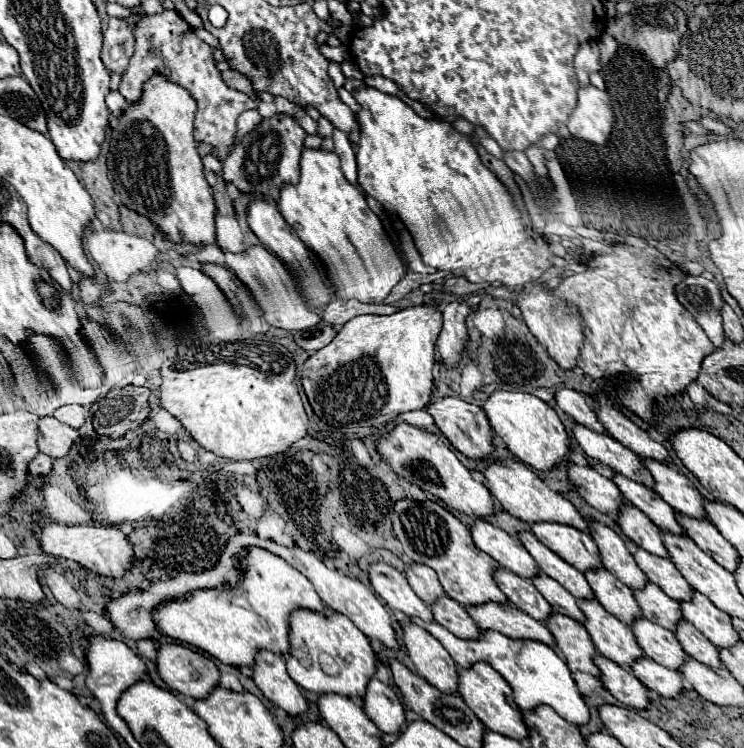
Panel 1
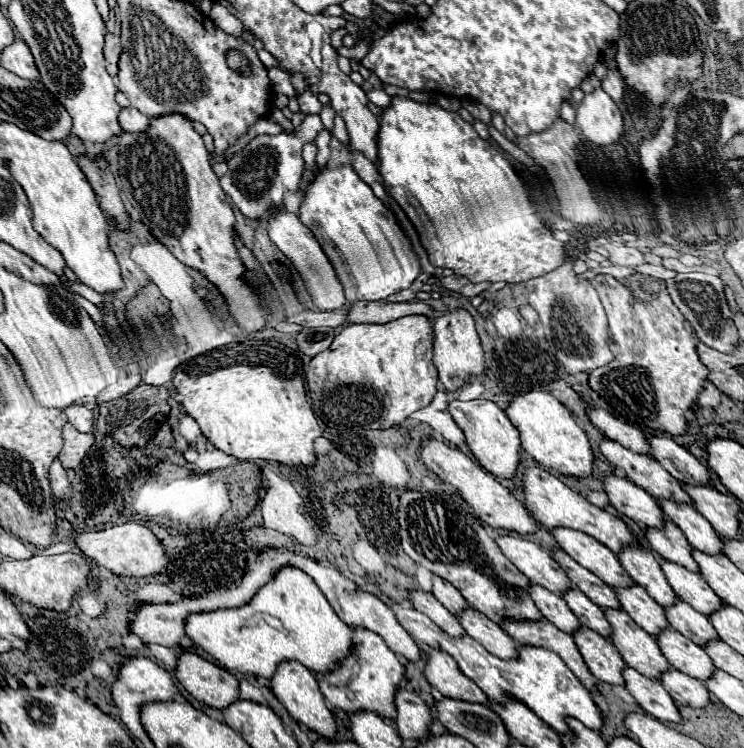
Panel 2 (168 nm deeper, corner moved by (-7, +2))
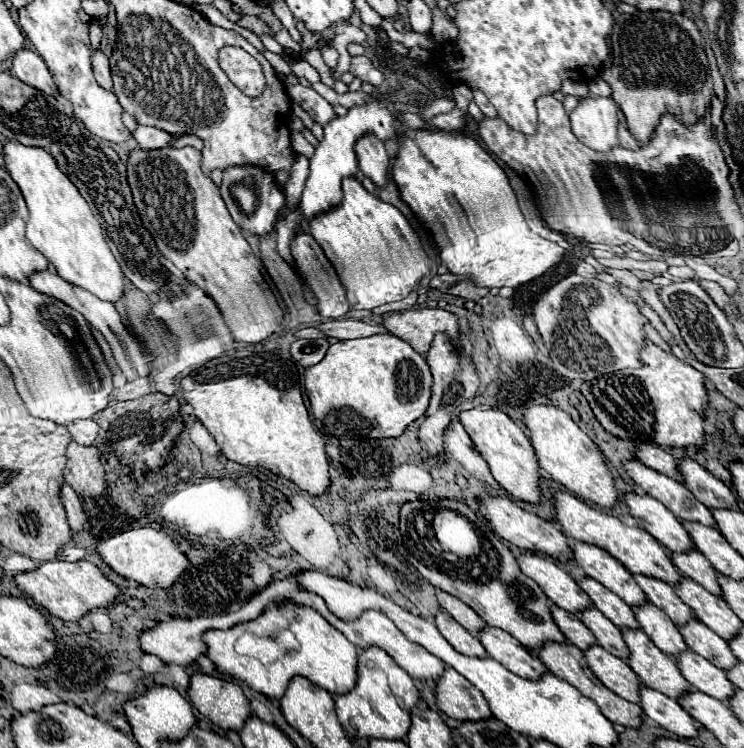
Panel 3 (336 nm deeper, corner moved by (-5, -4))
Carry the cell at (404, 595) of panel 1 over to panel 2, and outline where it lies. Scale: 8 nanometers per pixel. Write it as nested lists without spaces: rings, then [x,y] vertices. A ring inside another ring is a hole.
[[[409,592],[409,600],[413,602],[413,606],[427,614],[443,632],[447,632],[453,638],[461,638],[465,636],[465,628],[461,626],[461,622],[433,596],[433,594],[425,594],[425,592]]]

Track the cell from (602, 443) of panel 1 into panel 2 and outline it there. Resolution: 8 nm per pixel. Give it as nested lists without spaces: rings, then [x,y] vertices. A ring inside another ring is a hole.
[[[613,440],[601,442],[603,456],[615,466],[623,468],[631,482],[645,488],[657,500],[673,500],[683,504],[693,504],[693,498],[683,490],[683,484],[675,480],[655,458],[635,454]]]

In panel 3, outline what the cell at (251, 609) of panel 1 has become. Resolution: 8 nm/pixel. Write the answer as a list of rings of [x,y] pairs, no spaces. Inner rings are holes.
[[[281,600],[271,602],[263,610],[263,614],[255,620],[237,624],[229,630],[207,630],[203,634],[203,642],[207,644],[207,658],[225,674],[231,674],[237,680],[243,680],[247,686],[251,686],[257,692],[263,692],[269,698],[281,698],[289,680],[293,676],[305,676],[317,686],[325,688],[327,692],[345,692],[345,688],[353,688],[353,680],[357,678],[357,648],[337,630],[333,628],[317,610],[301,606],[293,600]],[[277,628],[287,628],[295,634],[299,640],[299,648],[291,650],[283,656],[283,660],[277,660],[269,666],[263,666],[255,658],[239,656],[233,650],[235,640],[243,632],[271,632]]]

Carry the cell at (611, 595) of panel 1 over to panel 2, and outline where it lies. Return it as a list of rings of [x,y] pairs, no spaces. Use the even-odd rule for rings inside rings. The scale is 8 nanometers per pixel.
[[[635,584],[631,588],[617,588],[617,598],[623,610],[651,636],[669,628],[663,606],[659,606],[641,586]]]

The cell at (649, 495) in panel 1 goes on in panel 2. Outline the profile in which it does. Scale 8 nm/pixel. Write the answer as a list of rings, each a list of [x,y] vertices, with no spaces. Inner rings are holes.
[[[659,500],[659,504],[665,512],[665,518],[677,524],[685,532],[689,544],[695,550],[701,550],[705,554],[723,554],[725,546],[723,546],[721,536],[707,522],[707,518],[703,518],[693,506],[677,504],[669,500]]]

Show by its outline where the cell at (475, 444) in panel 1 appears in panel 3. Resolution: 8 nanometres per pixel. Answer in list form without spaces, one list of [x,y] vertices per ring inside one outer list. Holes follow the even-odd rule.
[[[477,406],[473,410],[465,410],[459,414],[459,420],[473,440],[477,452],[487,462],[493,478],[499,482],[501,488],[505,488],[515,500],[525,500],[531,504],[539,502],[539,472],[537,472],[537,456],[529,442],[529,438],[523,434],[523,430],[499,408],[491,406]]]

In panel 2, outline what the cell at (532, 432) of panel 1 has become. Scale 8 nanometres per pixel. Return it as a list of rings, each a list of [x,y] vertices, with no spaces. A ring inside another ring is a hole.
[[[537,390],[521,394],[509,404],[507,416],[521,434],[523,450],[529,452],[541,466],[573,478],[585,478],[593,474],[595,456],[591,450],[589,438],[577,426],[577,422],[573,420],[573,414],[555,396],[551,396],[549,392],[537,392]]]

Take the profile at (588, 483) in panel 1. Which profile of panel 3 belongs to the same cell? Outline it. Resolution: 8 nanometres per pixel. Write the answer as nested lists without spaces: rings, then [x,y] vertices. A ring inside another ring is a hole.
[[[627,492],[623,494],[623,502],[629,508],[629,514],[637,520],[641,528],[645,528],[657,542],[661,542],[671,552],[687,552],[693,548],[693,542],[681,520],[673,516],[659,500],[647,494]]]

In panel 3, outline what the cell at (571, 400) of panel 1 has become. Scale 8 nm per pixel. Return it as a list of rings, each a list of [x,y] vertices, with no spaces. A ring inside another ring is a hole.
[[[641,444],[635,448],[635,458],[639,462],[643,462],[645,466],[663,472],[665,476],[673,478],[673,480],[681,480],[679,470],[677,470],[677,458],[669,452],[665,452],[661,446],[657,444]]]

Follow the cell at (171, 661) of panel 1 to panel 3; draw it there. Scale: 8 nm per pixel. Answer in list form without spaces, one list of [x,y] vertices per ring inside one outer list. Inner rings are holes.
[[[193,672],[187,692],[193,706],[219,728],[239,732],[251,716],[249,700],[235,682]]]

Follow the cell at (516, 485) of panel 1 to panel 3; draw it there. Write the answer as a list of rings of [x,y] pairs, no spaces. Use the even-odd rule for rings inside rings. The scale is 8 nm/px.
[[[557,490],[553,494],[553,506],[555,506],[555,522],[561,526],[561,532],[565,536],[607,550],[631,574],[653,576],[653,578],[659,578],[659,580],[663,580],[663,582],[667,582],[671,586],[675,586],[679,582],[681,574],[671,564],[671,558],[669,558],[667,550],[649,532],[645,532],[643,528],[627,526],[619,518],[591,508],[587,502],[583,502],[581,498],[577,498],[575,494],[571,494],[567,490]]]

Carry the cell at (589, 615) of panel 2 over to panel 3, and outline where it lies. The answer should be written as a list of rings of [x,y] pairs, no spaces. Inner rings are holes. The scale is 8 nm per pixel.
[[[589,606],[585,608],[581,614],[579,614],[581,622],[593,632],[595,640],[599,646],[603,646],[607,652],[611,652],[613,656],[621,658],[621,660],[627,660],[629,656],[629,650],[627,650],[627,644],[623,642],[623,636],[621,636],[621,630],[609,620],[605,618],[597,608]]]

